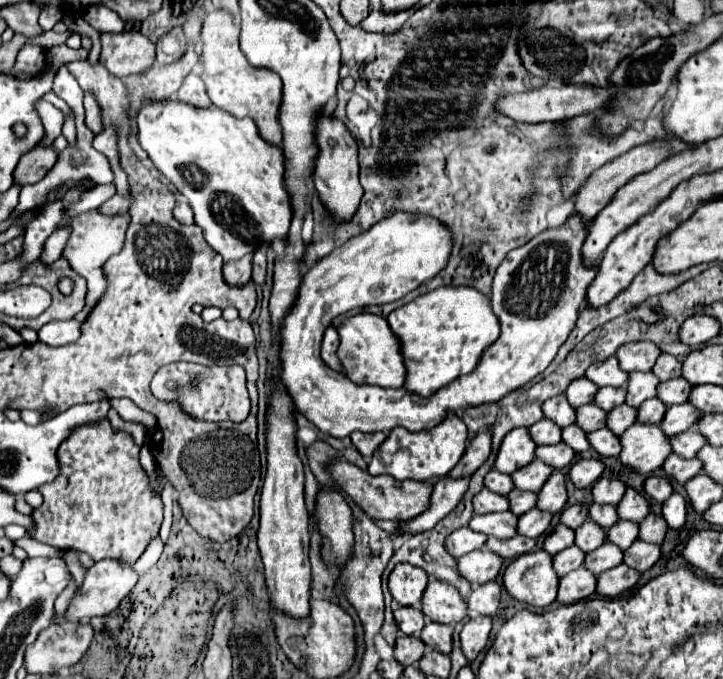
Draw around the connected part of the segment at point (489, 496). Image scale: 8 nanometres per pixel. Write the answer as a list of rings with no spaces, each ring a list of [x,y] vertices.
[[[482,489],[474,497],[474,511],[476,513],[494,513],[494,511],[508,511],[508,499],[502,495],[496,495],[488,489]]]

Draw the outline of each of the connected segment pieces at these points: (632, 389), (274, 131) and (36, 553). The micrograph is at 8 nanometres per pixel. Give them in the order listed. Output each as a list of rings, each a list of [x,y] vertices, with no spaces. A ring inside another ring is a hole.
[[[630,373],[626,403],[632,407],[640,407],[646,399],[656,397],[658,385],[660,381],[656,381],[656,375],[652,373]]]
[[[212,11],[204,19],[202,27],[202,61],[206,63],[206,69],[202,73],[202,79],[208,89],[210,101],[228,111],[234,117],[252,117],[258,125],[260,137],[268,141],[270,145],[282,143],[282,131],[278,125],[278,107],[282,101],[282,81],[276,73],[268,69],[256,69],[244,59],[240,45],[238,45],[238,25],[234,23],[234,17],[226,11]]]
[[[22,537],[20,541],[16,541],[16,545],[22,547],[22,549],[28,553],[28,557],[52,557],[52,555],[64,555],[64,553],[60,553],[60,549],[42,545],[42,543],[38,543],[36,539],[30,539],[30,537]]]

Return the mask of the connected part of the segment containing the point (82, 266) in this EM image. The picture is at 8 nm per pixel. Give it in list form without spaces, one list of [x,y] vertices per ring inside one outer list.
[[[86,211],[78,217],[72,219],[72,235],[62,251],[62,257],[68,259],[68,263],[72,265],[72,269],[86,277],[88,281],[88,295],[86,295],[86,305],[88,307],[94,307],[100,297],[104,295],[106,291],[106,283],[108,279],[104,279],[104,263],[108,261],[108,257],[116,255],[122,245],[124,245],[124,233],[128,229],[128,223],[130,223],[130,217],[128,215],[116,215],[116,217],[106,217],[98,211]]]

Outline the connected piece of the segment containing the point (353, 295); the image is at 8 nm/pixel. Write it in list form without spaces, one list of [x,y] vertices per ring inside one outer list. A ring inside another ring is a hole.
[[[400,211],[380,219],[368,231],[348,239],[342,247],[322,257],[304,275],[298,299],[282,323],[280,379],[294,399],[296,409],[322,433],[332,437],[346,437],[354,431],[390,433],[394,427],[416,433],[436,427],[448,413],[496,403],[508,393],[524,387],[556,357],[558,347],[566,341],[578,319],[586,287],[596,277],[596,269],[580,265],[584,231],[586,223],[582,223],[580,217],[572,217],[558,229],[544,231],[506,255],[496,269],[492,285],[492,309],[500,319],[500,337],[482,355],[476,371],[454,379],[432,397],[420,397],[404,387],[380,389],[356,385],[346,375],[328,369],[320,359],[322,335],[334,317],[350,309],[398,301],[428,279],[434,279],[450,259],[452,233],[440,219]],[[526,309],[534,309],[534,317],[528,315]]]

